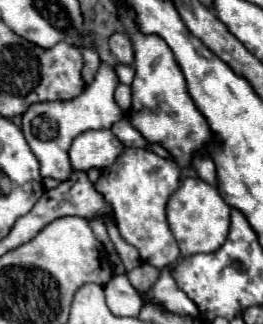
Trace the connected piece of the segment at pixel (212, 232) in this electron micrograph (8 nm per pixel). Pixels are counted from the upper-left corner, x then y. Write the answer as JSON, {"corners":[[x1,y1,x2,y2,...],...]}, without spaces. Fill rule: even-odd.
{"corners":[[185,178,181,186,169,196,167,222,179,242,181,254,191,256,199,252,215,252,227,238,231,208,223,202,217,188,203,182,201,178]]}

